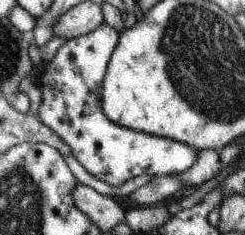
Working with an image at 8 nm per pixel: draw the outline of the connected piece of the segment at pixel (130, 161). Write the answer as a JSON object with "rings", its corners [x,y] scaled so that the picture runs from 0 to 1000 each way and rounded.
{"rings":[[[433,94],[392,123],[261,174],[204,260],[167,264],[163,311],[135,353],[163,387],[163,434],[151,464],[159,511],[229,570],[286,651],[343,719],[441,787],[490,787],[555,745],[686,749],[767,719],[796,681],[804,647],[759,613],[653,579],[559,562],[531,545],[457,523],[429,498],[408,447],[416,340],[457,213],[469,204],[486,140]]]}

